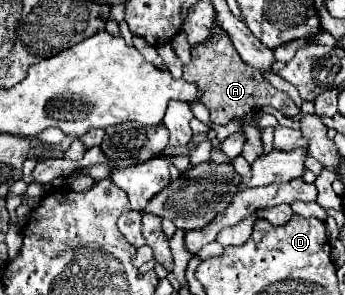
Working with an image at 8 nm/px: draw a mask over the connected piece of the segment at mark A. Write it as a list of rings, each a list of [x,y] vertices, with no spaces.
[[[213,20],[211,38],[191,48],[191,62],[183,66],[183,80],[193,82],[199,86],[199,90],[203,90],[203,104],[209,108],[211,122],[217,126],[225,126],[233,118],[239,118],[249,112],[257,112],[263,106],[273,106],[279,112],[287,112],[287,114],[299,112],[299,108],[285,92],[279,92],[265,80],[261,72],[255,72],[255,68],[243,64],[227,32],[217,24],[217,20]]]

